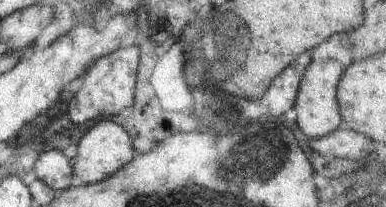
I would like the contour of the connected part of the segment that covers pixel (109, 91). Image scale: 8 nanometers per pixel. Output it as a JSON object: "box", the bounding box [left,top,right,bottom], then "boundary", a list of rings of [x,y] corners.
{"box":[66,43,138,125],"boundary":[[[135,43],[126,48],[117,47],[92,62],[80,76],[80,86],[67,102],[66,114],[75,125],[93,123],[97,119],[111,119],[132,104],[135,72],[138,64],[138,48]]]}

